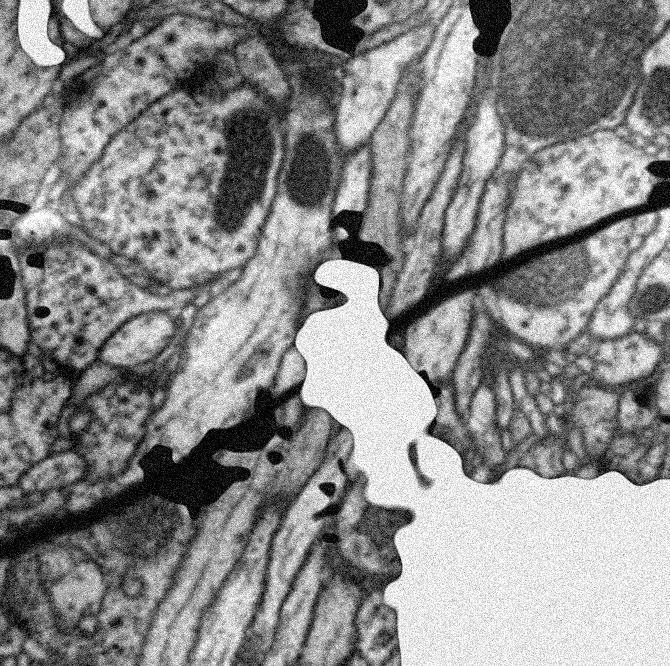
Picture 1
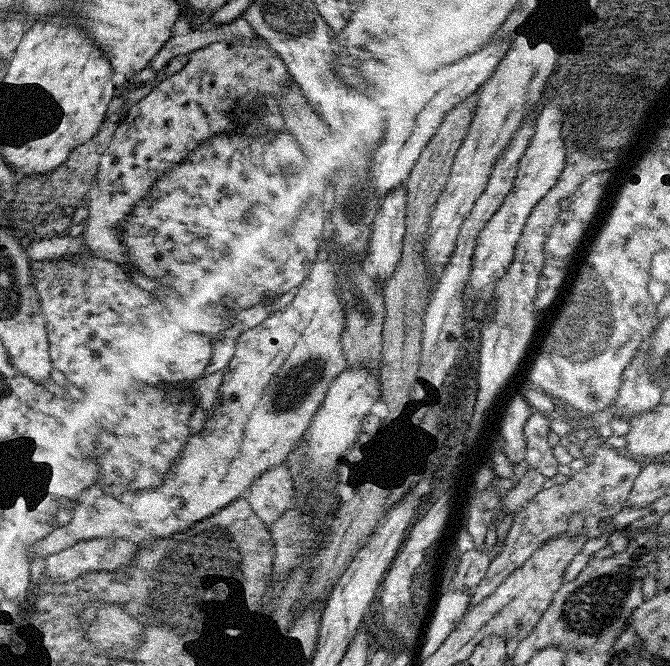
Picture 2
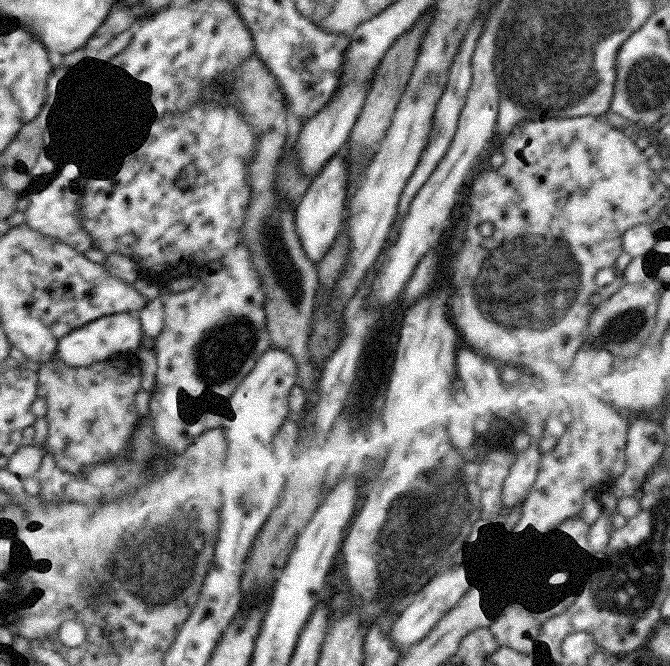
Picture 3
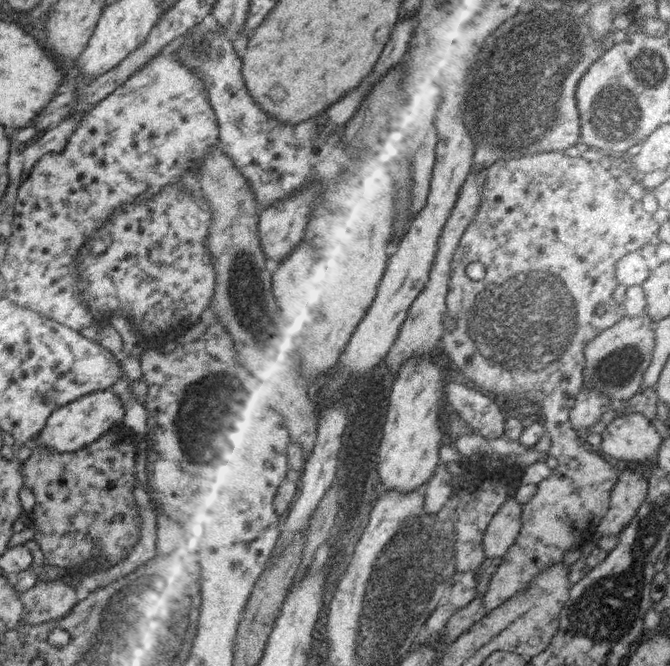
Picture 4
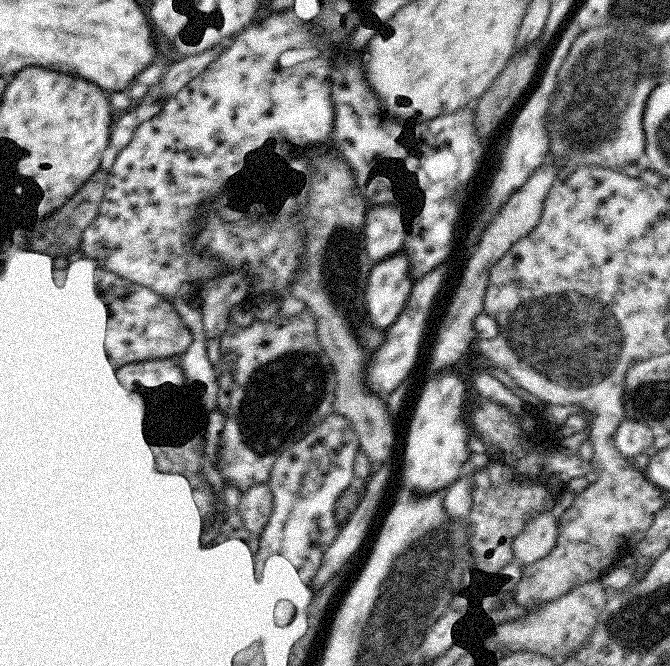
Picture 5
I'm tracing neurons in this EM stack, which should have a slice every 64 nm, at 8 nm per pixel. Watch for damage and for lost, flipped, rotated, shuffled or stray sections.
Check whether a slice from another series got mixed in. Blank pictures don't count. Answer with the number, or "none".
none

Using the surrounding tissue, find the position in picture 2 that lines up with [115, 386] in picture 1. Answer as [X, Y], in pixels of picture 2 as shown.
[148, 398]

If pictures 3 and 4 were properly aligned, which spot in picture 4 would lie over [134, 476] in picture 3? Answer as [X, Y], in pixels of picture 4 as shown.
[128, 558]

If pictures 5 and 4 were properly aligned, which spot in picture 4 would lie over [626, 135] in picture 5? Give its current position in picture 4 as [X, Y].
[558, 119]

